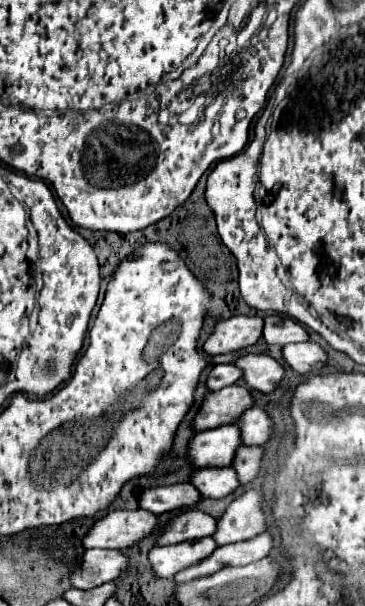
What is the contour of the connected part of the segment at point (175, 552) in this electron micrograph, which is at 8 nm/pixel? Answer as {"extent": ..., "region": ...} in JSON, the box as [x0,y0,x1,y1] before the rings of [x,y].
{"extent":[149,538,217,578],"region":[[[199,538],[195,542],[179,542],[175,546],[155,546],[149,550],[149,564],[157,578],[173,578],[181,568],[207,558],[217,544],[213,538]]]}

